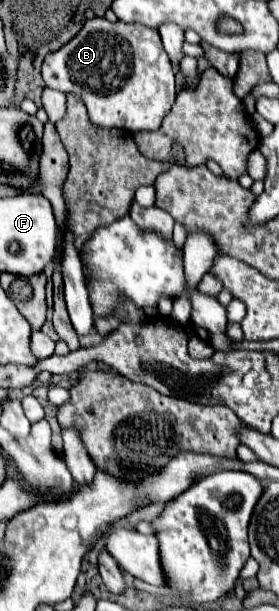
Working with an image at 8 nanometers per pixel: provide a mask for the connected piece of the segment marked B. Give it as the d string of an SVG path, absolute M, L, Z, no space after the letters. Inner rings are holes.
M93 17L85 21L83 29L59 51L53 51L43 61L43 81L49 89L57 89L63 93L77 93L87 107L89 121L101 129L123 129L129 133L137 131L153 131L159 129L165 113L175 103L175 71L161 47L161 37L157 29L145 27L141 23L123 23L123 21L107 21L105 17Z

